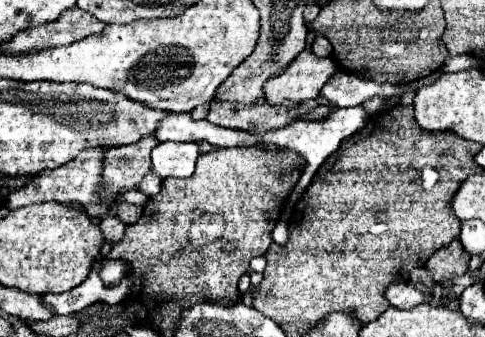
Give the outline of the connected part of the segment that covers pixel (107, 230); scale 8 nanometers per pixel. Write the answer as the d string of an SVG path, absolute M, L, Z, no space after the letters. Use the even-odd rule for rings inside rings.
M106 217L106 219L102 219L100 229L102 229L102 233L104 233L104 239L106 239L110 245L116 245L116 241L122 239L122 235L124 235L126 225L124 225L118 217Z

